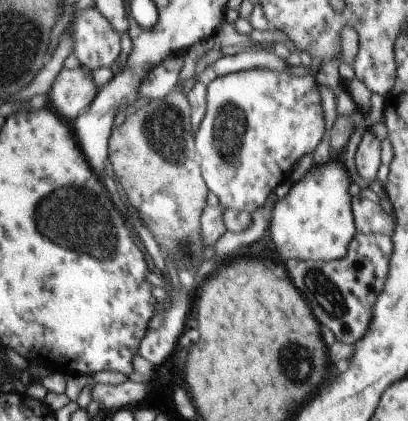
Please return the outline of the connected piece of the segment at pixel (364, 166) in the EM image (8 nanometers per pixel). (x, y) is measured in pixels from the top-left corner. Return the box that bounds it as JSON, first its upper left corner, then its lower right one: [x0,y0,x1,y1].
[354,126,380,181]

